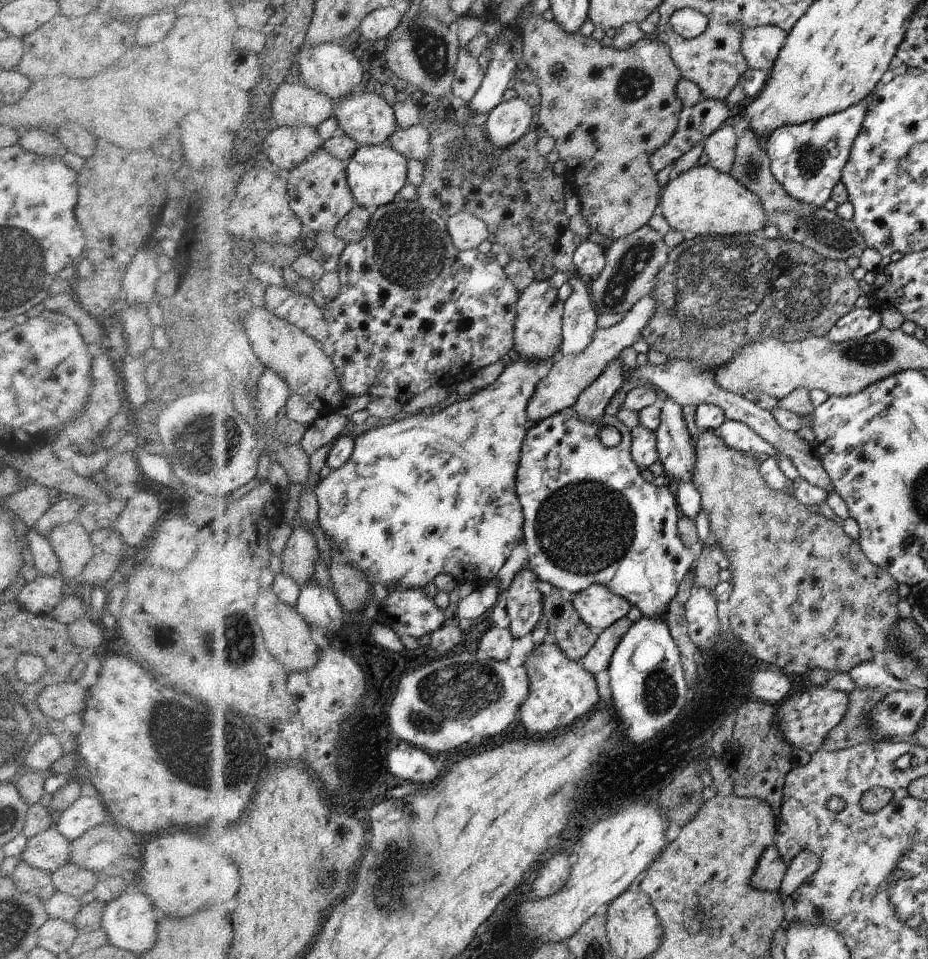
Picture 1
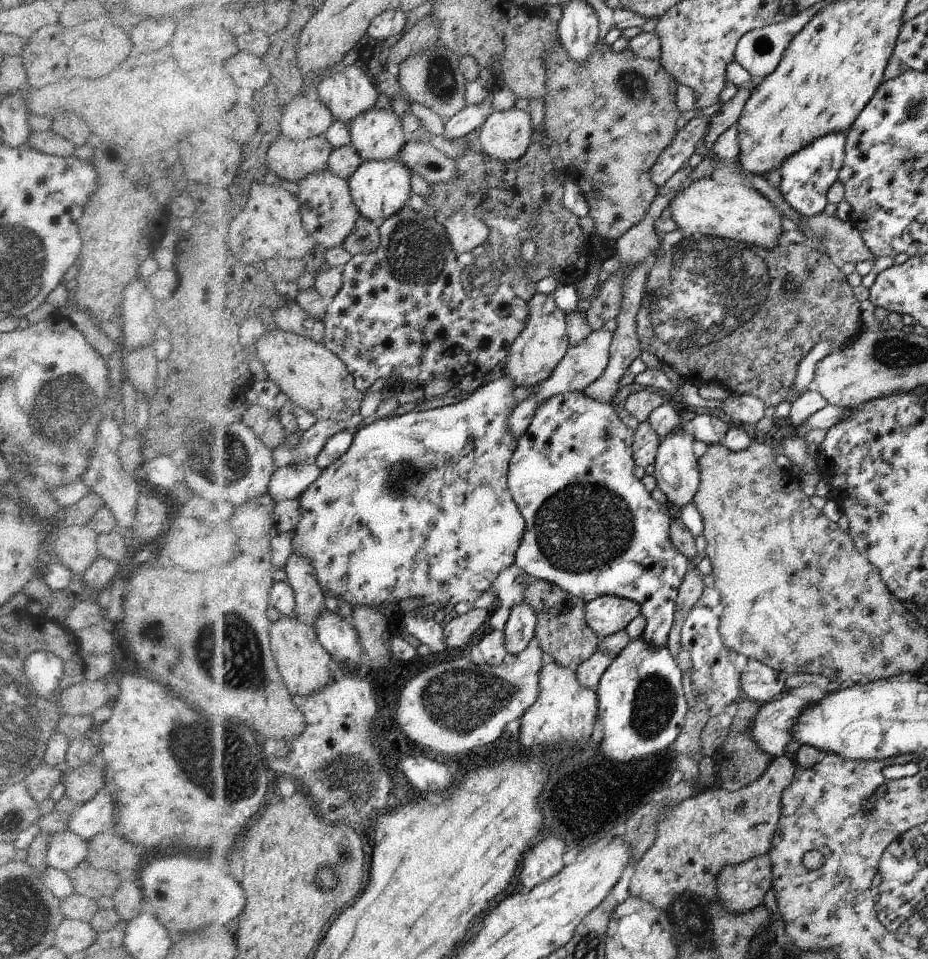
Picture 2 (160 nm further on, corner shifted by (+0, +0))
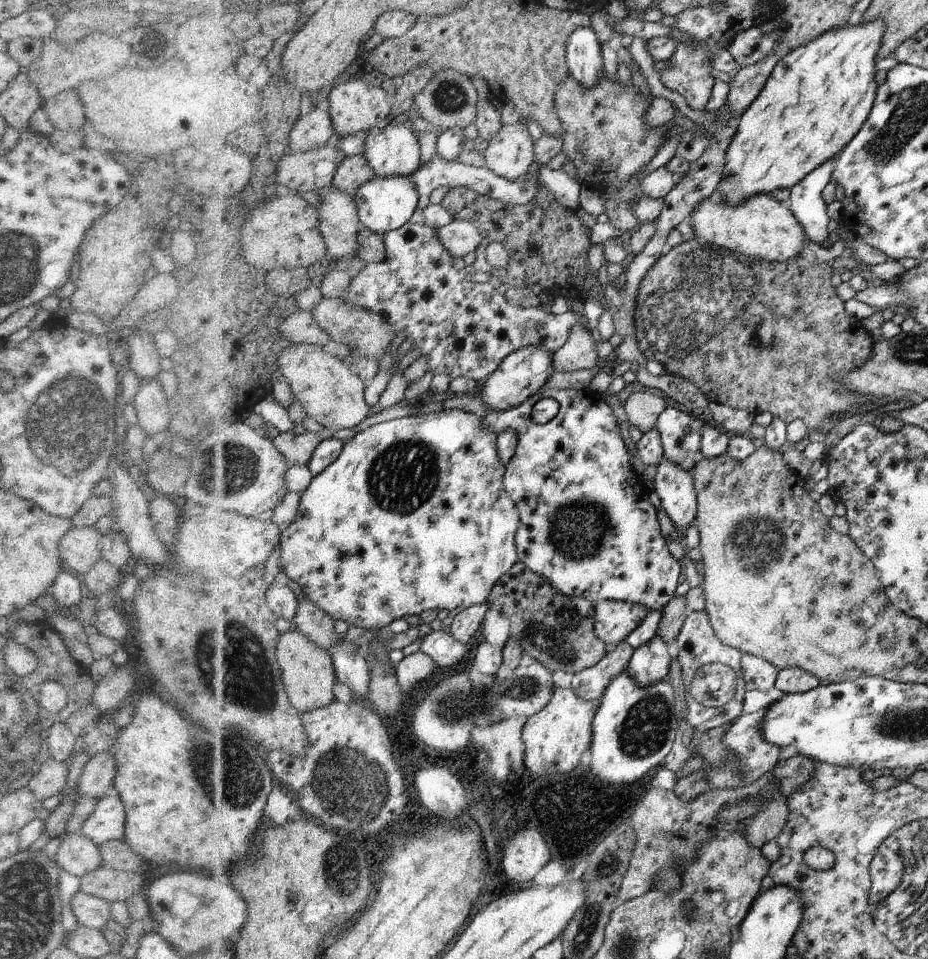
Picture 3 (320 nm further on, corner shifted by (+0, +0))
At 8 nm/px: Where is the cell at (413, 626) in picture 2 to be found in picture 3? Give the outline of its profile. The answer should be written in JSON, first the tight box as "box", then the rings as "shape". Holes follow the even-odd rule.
{"box":[420,631,468,668],"shape":[[[433,631],[426,634],[425,637],[420,650],[435,658],[441,667],[452,668],[452,666],[460,664],[464,654],[468,652],[466,645],[458,640],[452,632]]]}

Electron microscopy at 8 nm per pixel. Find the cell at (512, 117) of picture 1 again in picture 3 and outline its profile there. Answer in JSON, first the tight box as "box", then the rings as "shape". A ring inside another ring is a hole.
{"box":[480,121,534,181],"shape":[[[519,121],[503,126],[496,137],[483,140],[480,147],[486,166],[494,174],[514,181],[525,179],[534,164],[534,145],[529,130]]]}

